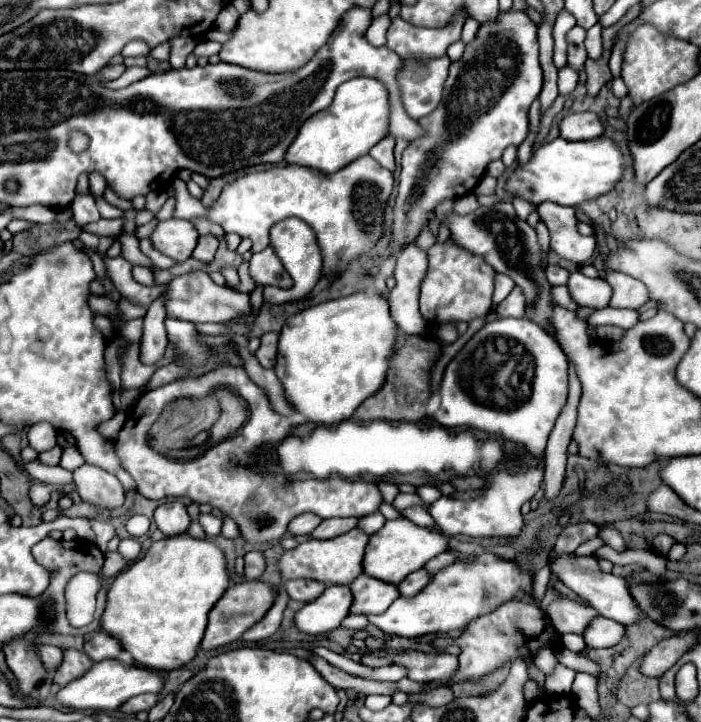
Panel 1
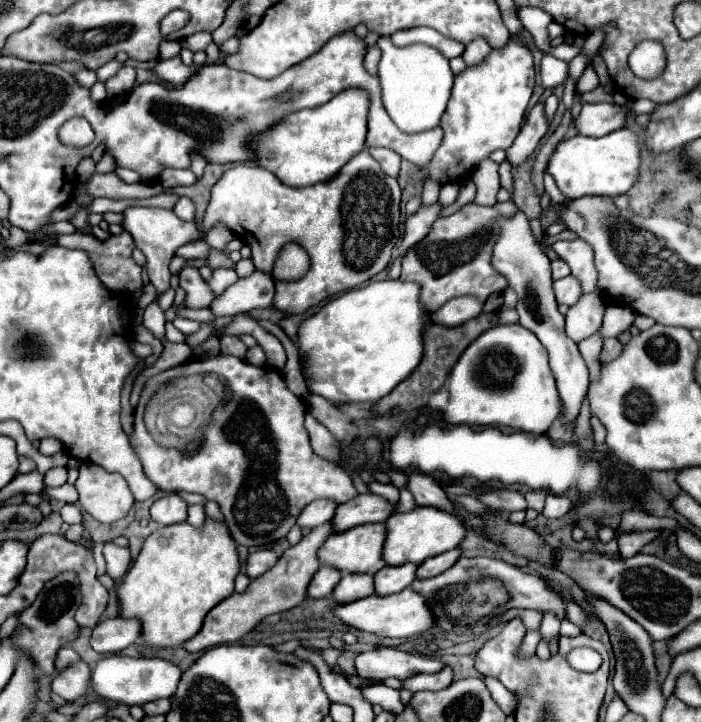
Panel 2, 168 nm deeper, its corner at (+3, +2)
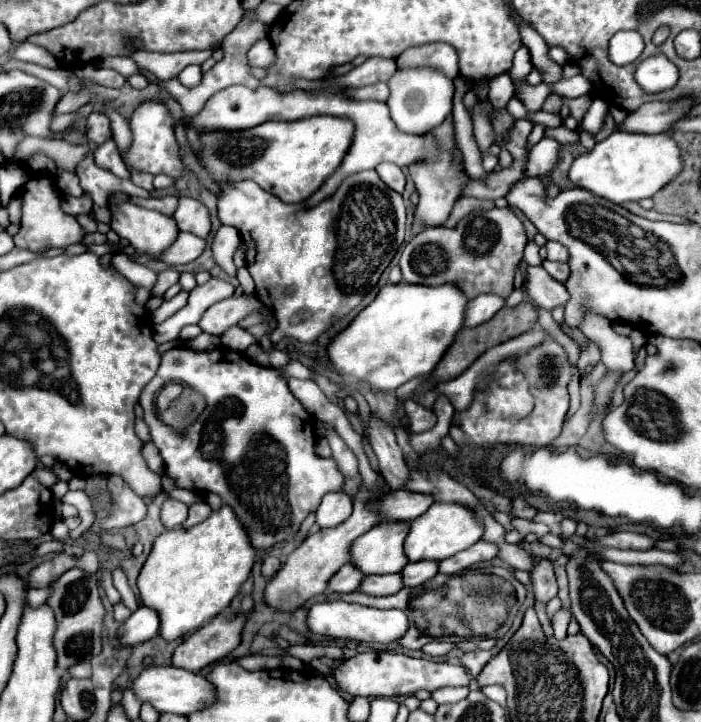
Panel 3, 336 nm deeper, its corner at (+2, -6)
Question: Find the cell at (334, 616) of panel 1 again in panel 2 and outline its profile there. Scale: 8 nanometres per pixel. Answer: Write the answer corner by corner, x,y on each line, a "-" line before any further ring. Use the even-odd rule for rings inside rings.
344,574
332,592
332,602
348,604
352,600
360,600
372,594
372,574

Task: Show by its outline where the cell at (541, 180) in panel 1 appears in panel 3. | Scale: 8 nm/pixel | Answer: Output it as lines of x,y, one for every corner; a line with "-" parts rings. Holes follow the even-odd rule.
613,132
603,142
597,142
593,150
575,158
569,168
569,180
613,204
629,200
651,198
659,188
673,180
681,172
681,156
677,142
665,134
629,134

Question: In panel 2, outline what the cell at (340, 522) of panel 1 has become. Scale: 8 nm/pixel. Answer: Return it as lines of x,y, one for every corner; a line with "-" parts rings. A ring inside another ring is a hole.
358,494
356,500
348,500
338,506
332,524
336,532
344,532
348,528
370,524
370,522
386,522
388,516
396,512
396,504
386,502
378,494

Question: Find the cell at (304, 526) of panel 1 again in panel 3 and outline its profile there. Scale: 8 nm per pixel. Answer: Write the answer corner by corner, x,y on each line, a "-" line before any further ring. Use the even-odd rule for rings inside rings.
327,494
319,508
317,508
317,524
319,528
331,528
341,522
345,522
351,516
353,510
353,500
347,494

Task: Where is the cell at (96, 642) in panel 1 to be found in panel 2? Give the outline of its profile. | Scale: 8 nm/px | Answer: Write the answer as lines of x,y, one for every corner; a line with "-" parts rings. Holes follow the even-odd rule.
108,618
102,620
92,634
92,648
100,654
118,654
130,644
138,642
142,634
142,624
138,618

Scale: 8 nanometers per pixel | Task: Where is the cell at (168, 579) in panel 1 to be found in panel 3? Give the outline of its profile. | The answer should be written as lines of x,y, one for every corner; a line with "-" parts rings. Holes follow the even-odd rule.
221,506
189,530
175,528
159,534
141,568
137,588
143,606
155,608
159,614
163,640
177,640
229,608
241,584
249,578
253,562
255,548
249,548
245,528
237,524
237,516
229,512
229,506

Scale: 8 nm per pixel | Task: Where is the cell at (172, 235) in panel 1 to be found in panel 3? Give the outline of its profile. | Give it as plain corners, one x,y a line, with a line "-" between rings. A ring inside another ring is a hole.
113,196
111,204
109,204
109,210
111,210
111,228
123,238
127,240
139,256
145,256
149,260
159,260
161,254
175,242
177,234
179,234
179,228
177,228
177,222
173,216
163,216
161,212
157,210
147,210
147,208
137,208
135,204
129,204
127,202
127,196

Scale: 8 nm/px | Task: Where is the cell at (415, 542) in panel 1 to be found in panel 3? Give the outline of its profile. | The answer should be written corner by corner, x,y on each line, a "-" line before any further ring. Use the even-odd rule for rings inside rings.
431,504
431,508
415,518
409,524
409,536
405,538
405,556
409,562
419,560
445,560
451,558
457,552
467,550
481,538
481,524
477,524
477,518
469,508
461,508
459,504

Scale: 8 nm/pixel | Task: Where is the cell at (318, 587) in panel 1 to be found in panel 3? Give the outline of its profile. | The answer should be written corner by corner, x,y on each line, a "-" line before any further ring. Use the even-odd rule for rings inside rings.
345,564
339,568
339,572
329,580
327,590
333,594
349,594
355,592
361,584
363,574
353,566
353,564

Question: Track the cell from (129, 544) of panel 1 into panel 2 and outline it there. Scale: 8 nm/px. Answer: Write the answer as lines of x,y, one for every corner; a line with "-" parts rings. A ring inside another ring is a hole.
106,542
102,552
104,552
106,564
108,564
108,576
112,580
122,578
128,572
128,568
130,568
130,550
128,548
120,548
114,542

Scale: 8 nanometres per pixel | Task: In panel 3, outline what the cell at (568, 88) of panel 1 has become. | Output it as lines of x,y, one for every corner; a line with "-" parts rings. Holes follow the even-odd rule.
543,136
531,148
531,156
527,162
527,176
549,174
557,162
559,162
559,142
549,136

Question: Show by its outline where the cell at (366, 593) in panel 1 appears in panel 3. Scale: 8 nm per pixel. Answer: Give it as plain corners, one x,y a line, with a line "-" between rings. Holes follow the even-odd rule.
421,560
421,562
409,562
403,570
403,586
405,588
421,588
427,580
431,580
437,574
437,562
433,560

